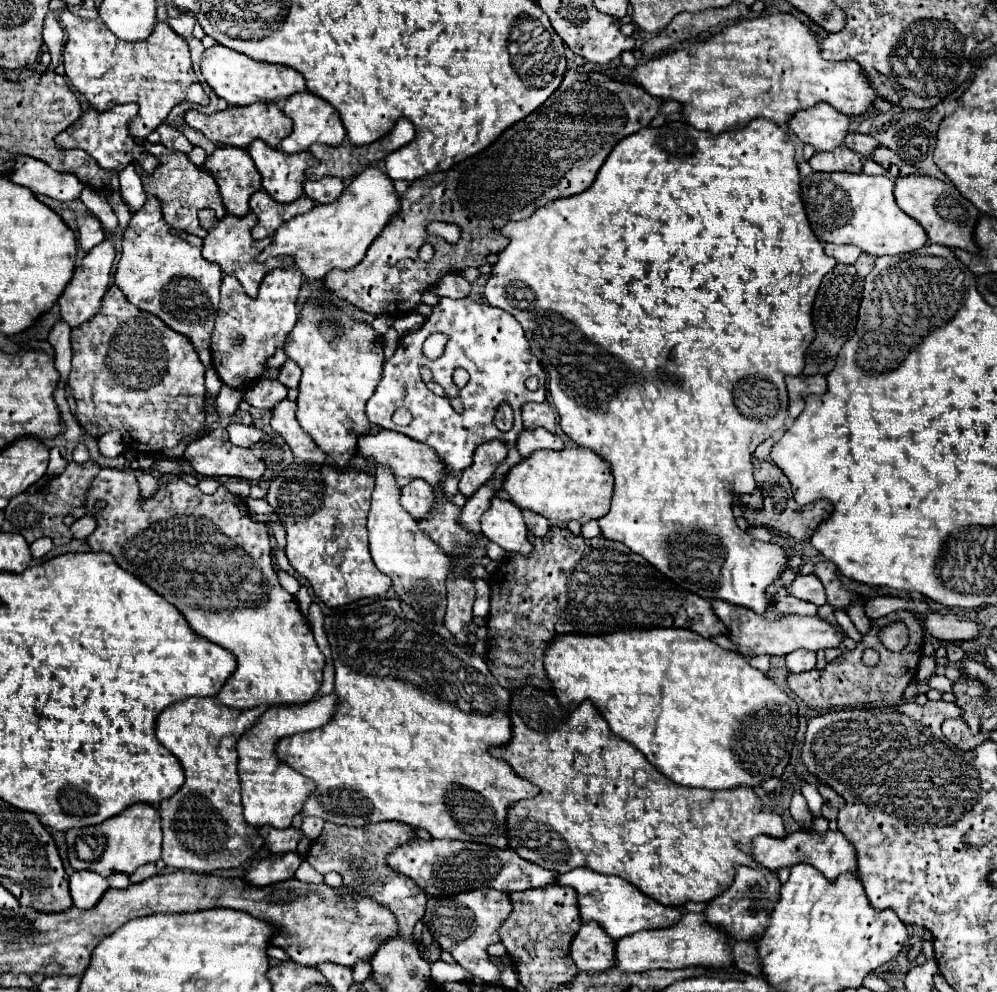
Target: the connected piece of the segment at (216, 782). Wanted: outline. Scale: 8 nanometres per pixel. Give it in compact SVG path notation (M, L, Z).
M186 698L172 706L168 706L156 720L156 738L162 746L166 746L182 764L186 782L184 786L168 800L158 804L162 816L164 844L162 844L162 860L168 868L174 870L192 870L192 872L212 872L220 868L238 868L248 858L252 858L262 844L258 836L258 828L250 826L242 816L240 804L240 778L238 778L238 754L236 742L238 738L264 714L266 704L256 706L252 710L234 710L222 704L216 704L214 698Z

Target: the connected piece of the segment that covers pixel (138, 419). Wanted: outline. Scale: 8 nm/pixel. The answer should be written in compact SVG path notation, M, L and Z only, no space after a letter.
M116 284L110 286L110 290L106 292L100 312L92 320L88 320L82 326L72 330L72 350L74 350L74 356L72 356L72 370L70 370L70 376L68 376L68 386L70 386L72 398L76 400L76 420L80 422L80 426L92 438L98 438L98 436L102 436L102 434L106 434L110 430L118 430L122 434L126 450L142 452L142 454L160 454L166 448L174 448L182 438L200 436L204 432L204 428L206 428L206 404L204 404L206 402L206 386L204 386L204 366L200 362L198 352L192 348L192 342L184 334L174 332L160 318L156 318L150 312L144 312L144 310L136 308L134 304L130 304L126 300L124 292Z

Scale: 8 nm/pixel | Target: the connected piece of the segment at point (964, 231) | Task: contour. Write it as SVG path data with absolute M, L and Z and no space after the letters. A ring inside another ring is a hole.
M922 174L904 176L896 180L894 196L896 196L896 204L908 216L912 216L914 220L922 224L930 242L942 244L948 248L978 252L976 244L972 242L972 232L980 218L980 210L972 202L968 202L960 192L956 192L956 186L950 180L938 180L938 178L922 176Z

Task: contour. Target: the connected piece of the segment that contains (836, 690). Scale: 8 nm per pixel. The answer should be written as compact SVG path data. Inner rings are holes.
M910 612L910 642L904 646L902 652L894 654L890 650L886 650L876 634L878 630L892 622L892 616L882 616L872 620L872 626L866 634L862 634L862 640L856 644L854 650L844 652L842 656L838 656L836 660L828 662L824 670L810 670L810 672L800 672L800 674L788 674L786 682L788 688L810 708L814 710L824 710L824 712L832 712L832 710L846 710L846 708L866 708L872 704L886 704L886 706L898 706L902 702L902 692L904 688L916 678L916 670L918 670L918 662L922 656L922 638L924 638L924 628L920 624L920 620ZM866 648L874 648L880 652L880 662L876 666L864 666L862 664L862 650Z

